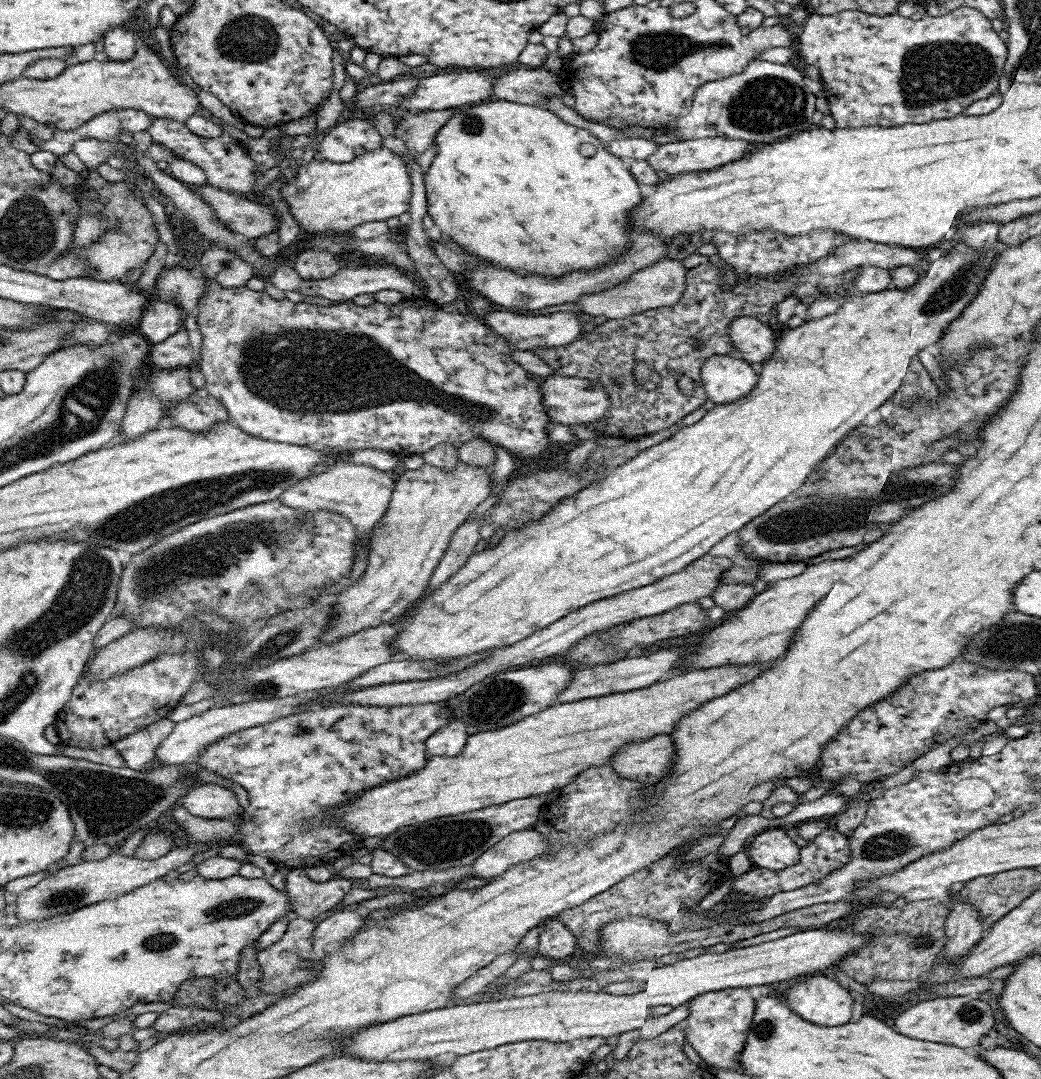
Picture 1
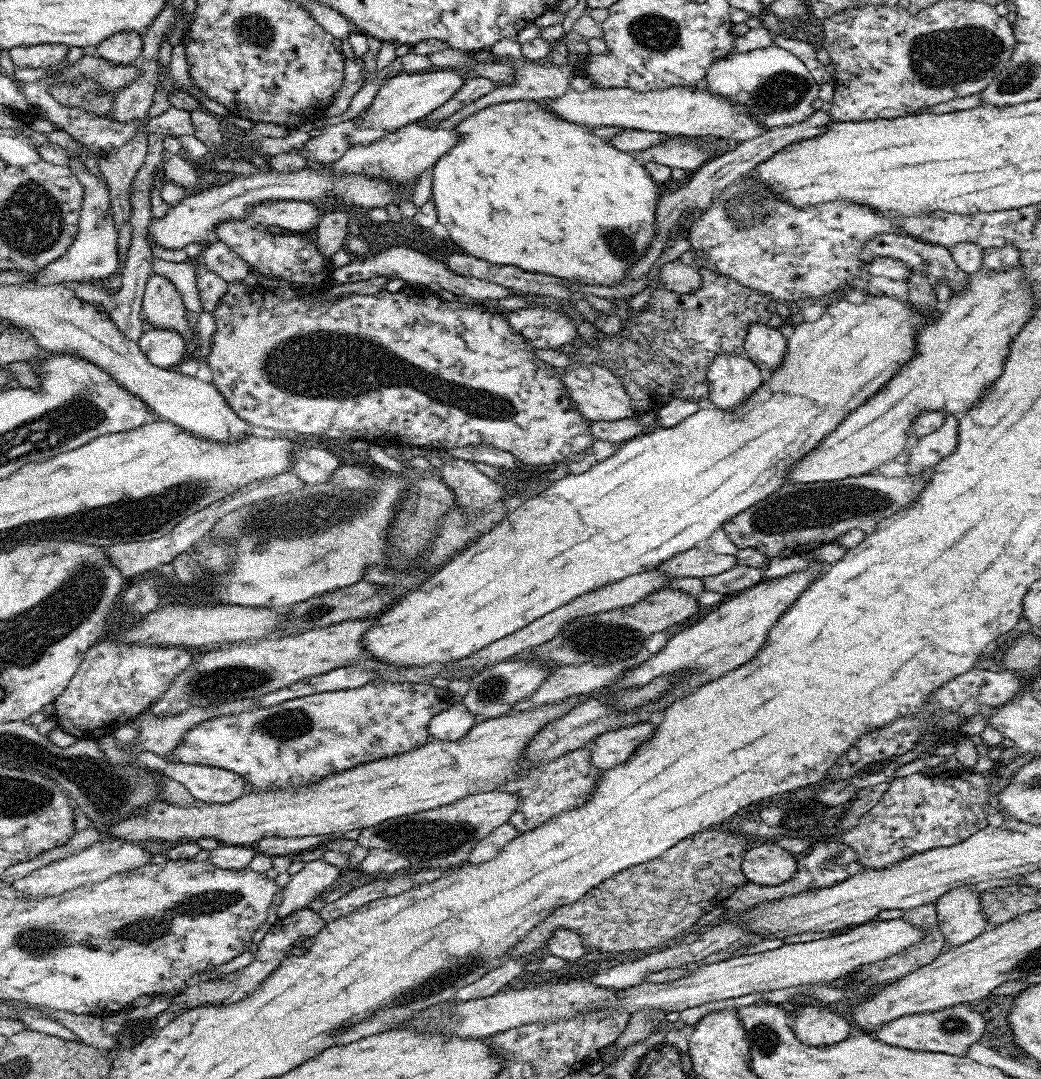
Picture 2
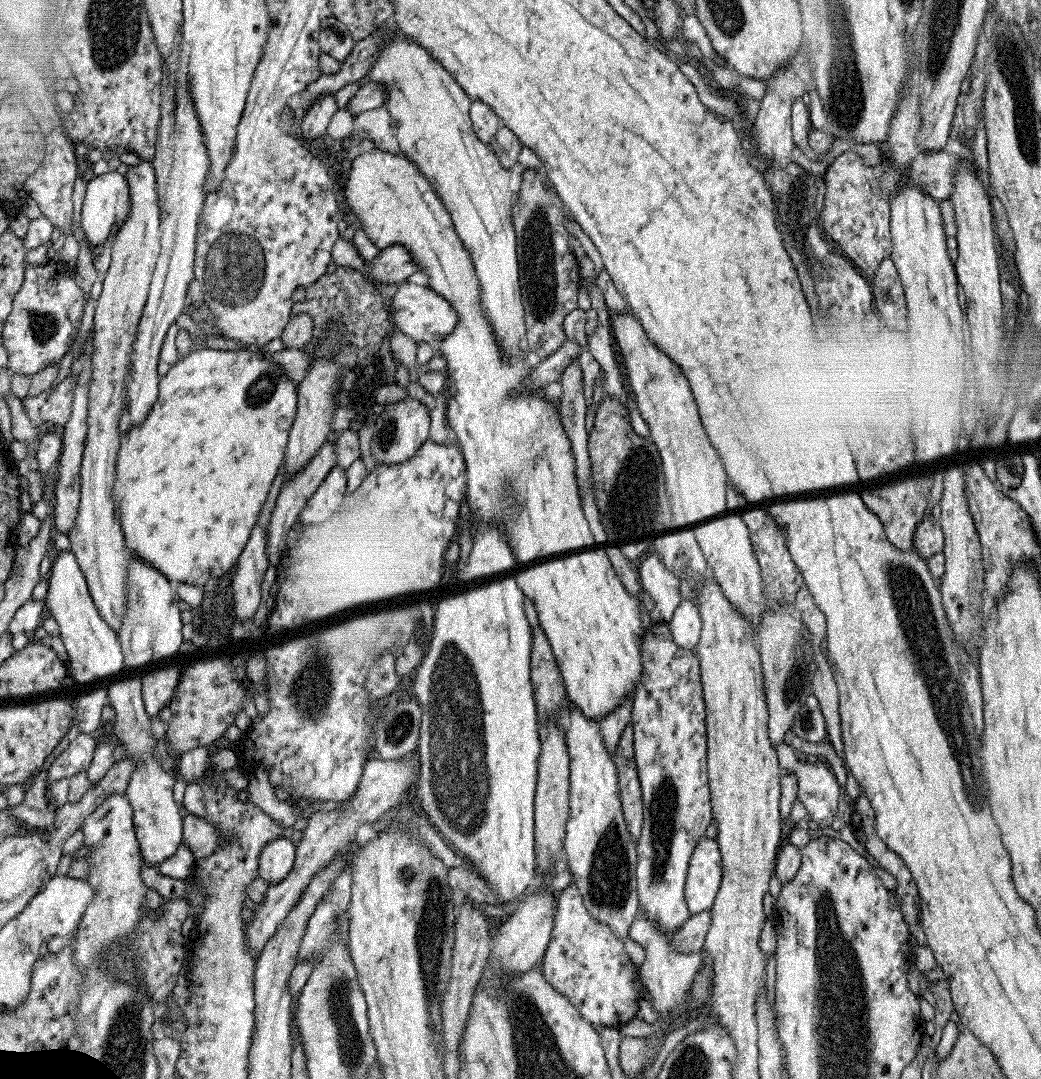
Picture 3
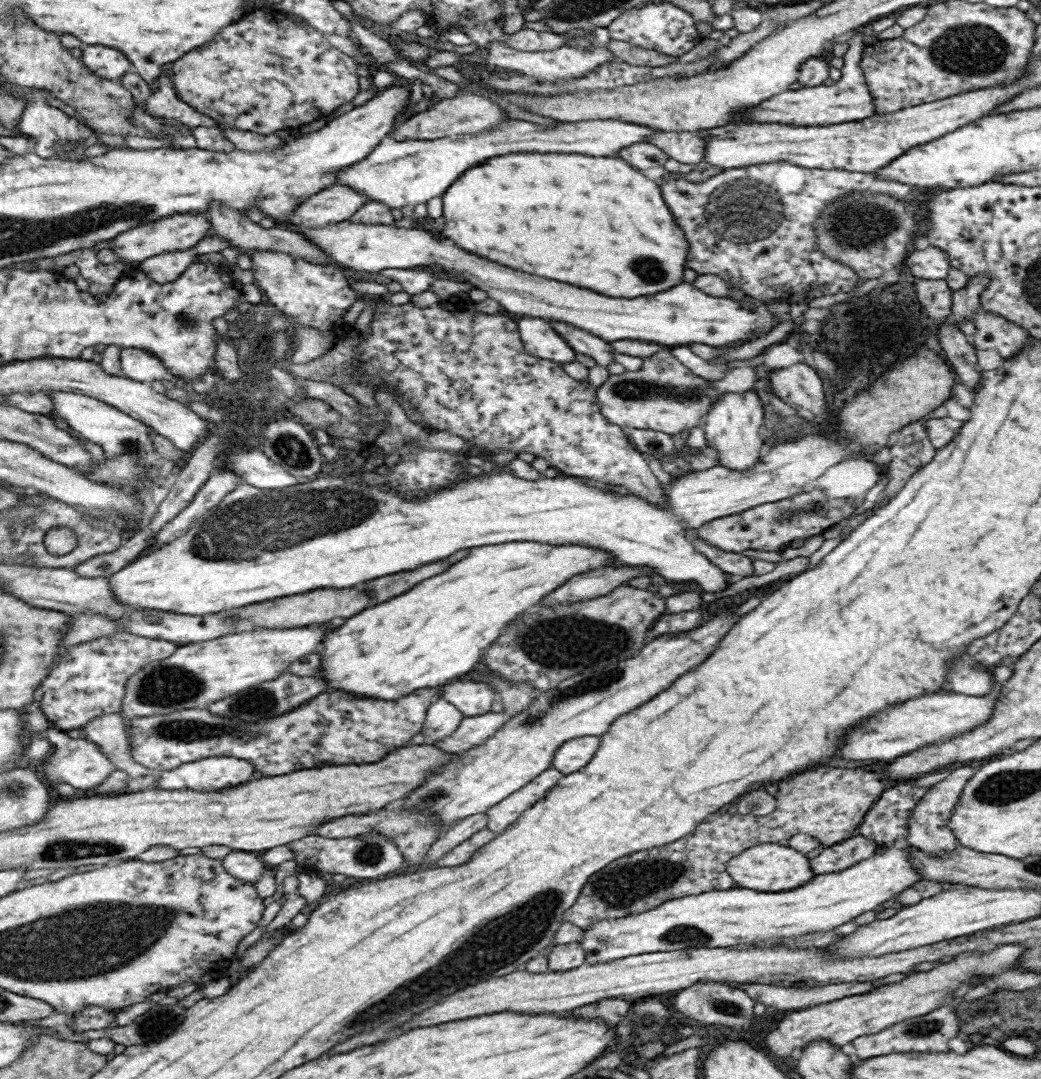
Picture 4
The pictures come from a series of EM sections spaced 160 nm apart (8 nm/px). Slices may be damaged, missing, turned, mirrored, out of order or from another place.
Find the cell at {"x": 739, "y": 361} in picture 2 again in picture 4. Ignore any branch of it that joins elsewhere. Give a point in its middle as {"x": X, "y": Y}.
{"x": 732, "y": 424}

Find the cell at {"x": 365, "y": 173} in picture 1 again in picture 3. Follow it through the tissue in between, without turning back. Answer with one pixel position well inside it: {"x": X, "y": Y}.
{"x": 96, "y": 538}

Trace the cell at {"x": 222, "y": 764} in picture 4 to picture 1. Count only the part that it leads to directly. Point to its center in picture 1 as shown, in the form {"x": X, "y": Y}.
{"x": 212, "y": 801}

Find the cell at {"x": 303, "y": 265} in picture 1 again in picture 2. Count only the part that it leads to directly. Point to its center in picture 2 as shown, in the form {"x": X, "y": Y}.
{"x": 330, "y": 235}

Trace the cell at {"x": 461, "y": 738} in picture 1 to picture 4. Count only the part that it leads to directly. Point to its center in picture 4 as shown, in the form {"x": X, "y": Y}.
{"x": 442, "y": 718}

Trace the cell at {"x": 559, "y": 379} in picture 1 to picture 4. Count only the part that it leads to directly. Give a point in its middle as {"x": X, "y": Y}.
{"x": 662, "y": 397}

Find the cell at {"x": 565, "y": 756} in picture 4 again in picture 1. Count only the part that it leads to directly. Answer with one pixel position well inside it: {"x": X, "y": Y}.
{"x": 648, "y": 762}

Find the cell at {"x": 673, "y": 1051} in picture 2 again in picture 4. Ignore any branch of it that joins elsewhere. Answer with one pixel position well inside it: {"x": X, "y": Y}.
{"x": 677, "y": 1076}

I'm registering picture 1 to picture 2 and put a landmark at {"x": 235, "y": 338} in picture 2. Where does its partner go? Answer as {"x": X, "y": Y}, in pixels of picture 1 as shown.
{"x": 231, "y": 349}

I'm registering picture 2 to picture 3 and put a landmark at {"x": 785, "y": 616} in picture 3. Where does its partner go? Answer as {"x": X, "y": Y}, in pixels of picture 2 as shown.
{"x": 472, "y": 820}

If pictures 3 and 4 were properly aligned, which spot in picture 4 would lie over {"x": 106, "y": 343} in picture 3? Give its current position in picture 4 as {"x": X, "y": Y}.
{"x": 651, "y": 96}

